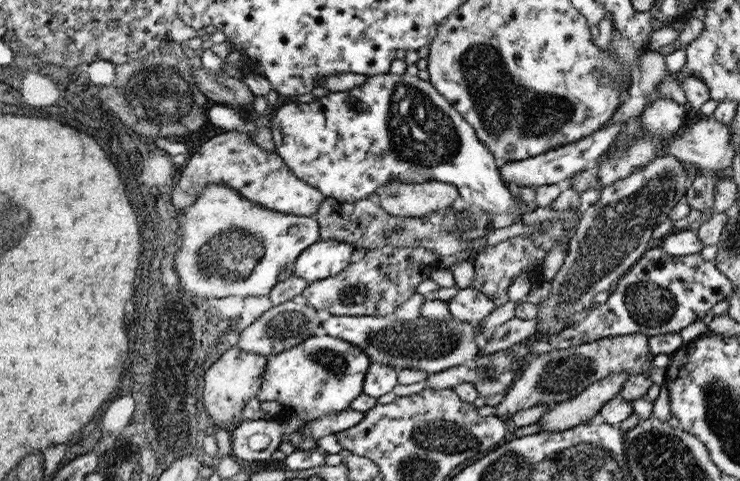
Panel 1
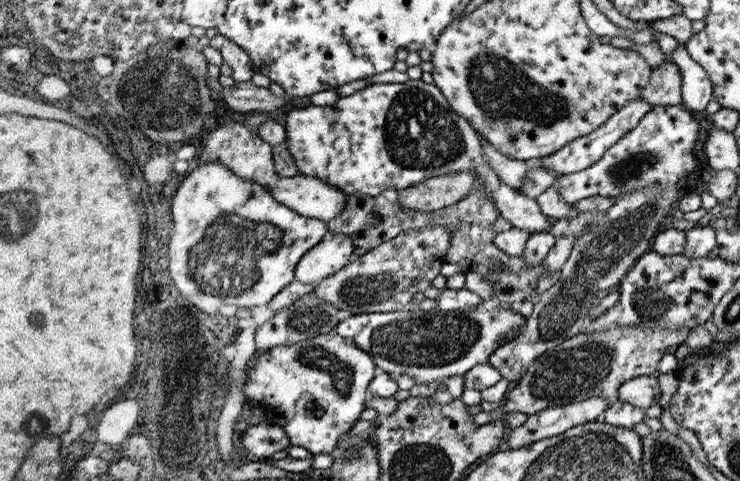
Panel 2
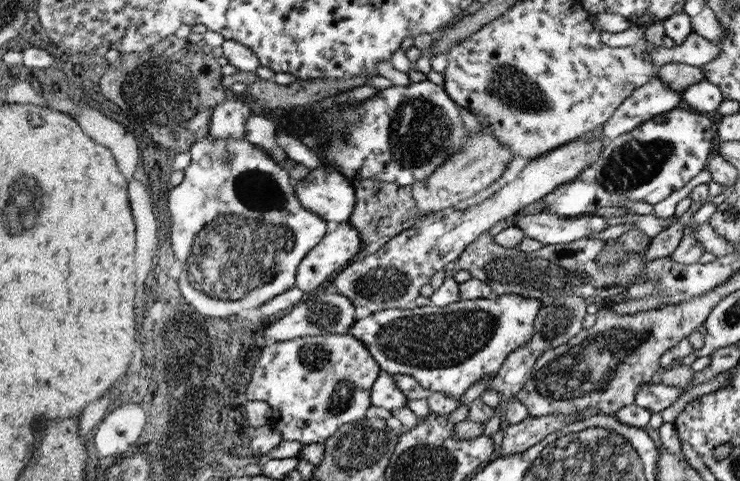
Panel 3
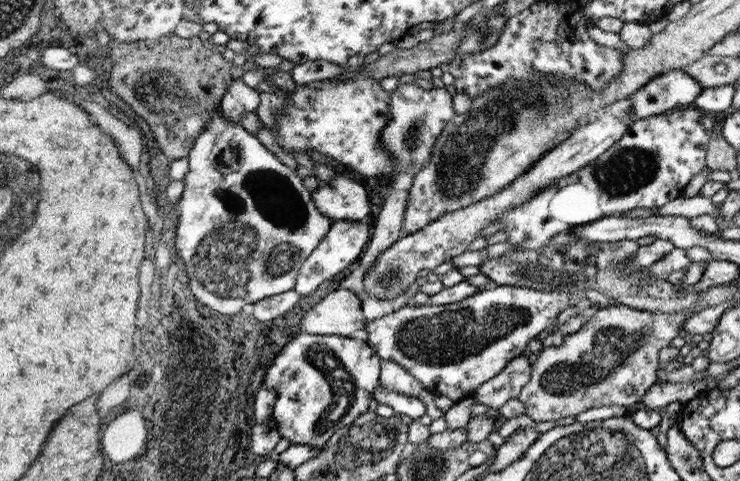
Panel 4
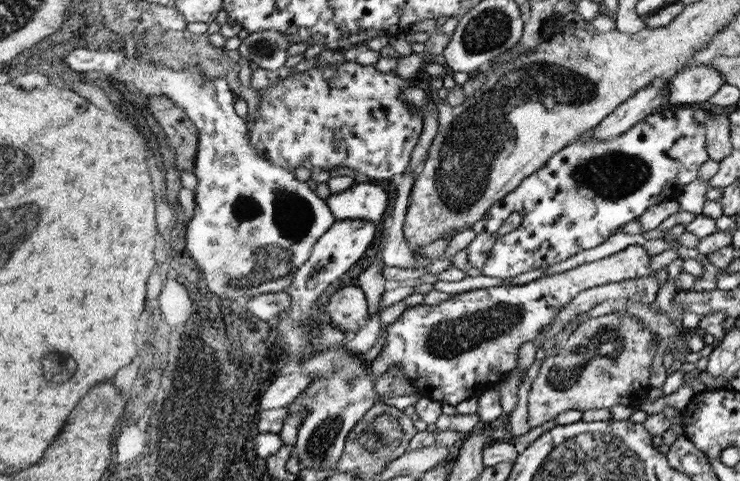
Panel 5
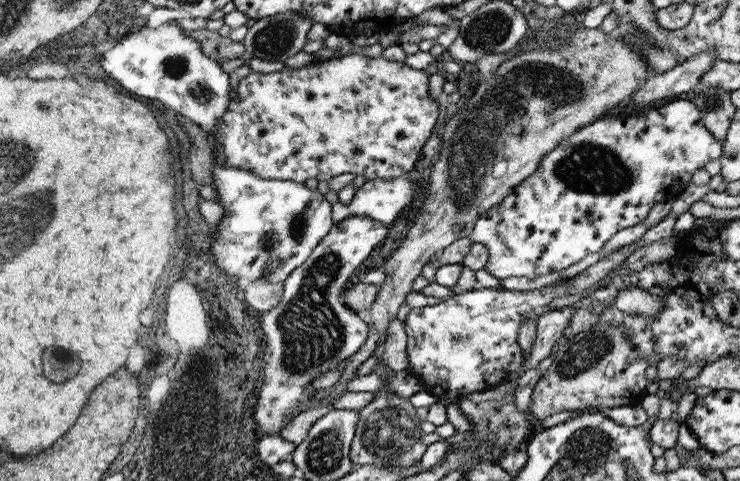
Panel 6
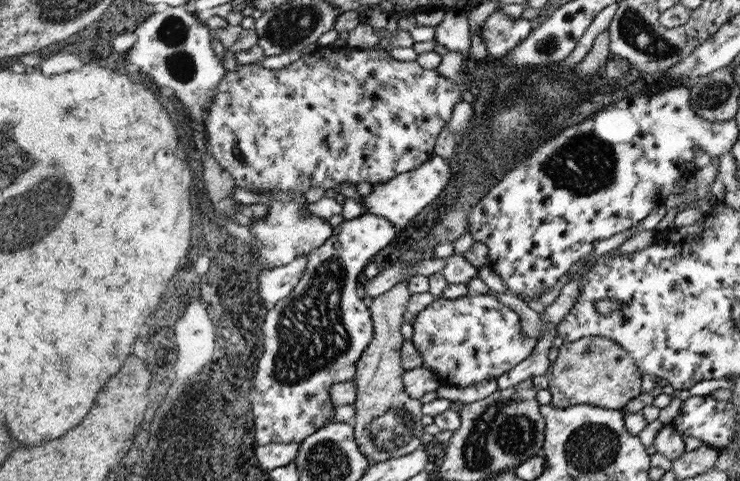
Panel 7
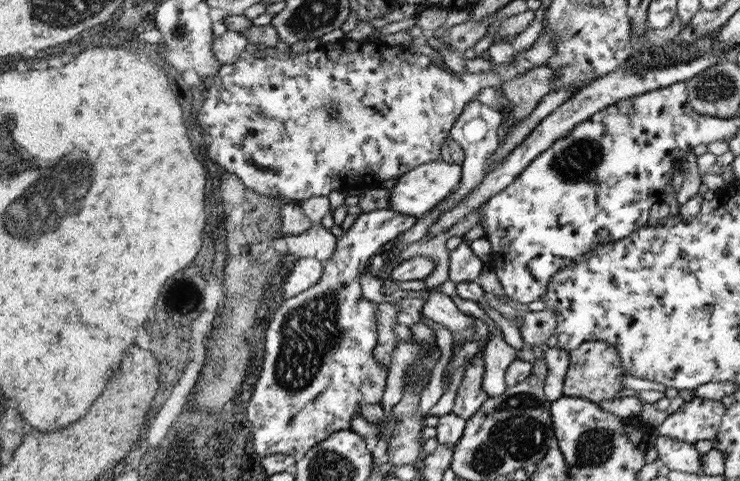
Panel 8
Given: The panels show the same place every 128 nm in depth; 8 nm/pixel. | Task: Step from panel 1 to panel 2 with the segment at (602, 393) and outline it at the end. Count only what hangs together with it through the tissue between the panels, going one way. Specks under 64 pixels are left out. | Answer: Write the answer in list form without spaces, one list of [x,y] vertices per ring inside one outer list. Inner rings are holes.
[[[595,397],[594,399],[588,398],[587,400],[560,407],[546,408],[540,414],[535,413],[528,416],[523,425],[513,428],[512,432],[510,432],[509,440],[506,440],[506,444],[509,444],[507,447],[508,449],[522,448],[526,444],[532,444],[532,442],[538,442],[538,440],[544,440],[545,438],[562,434],[575,426],[596,421],[600,415],[605,414],[608,408],[609,403],[607,400],[599,397]]]

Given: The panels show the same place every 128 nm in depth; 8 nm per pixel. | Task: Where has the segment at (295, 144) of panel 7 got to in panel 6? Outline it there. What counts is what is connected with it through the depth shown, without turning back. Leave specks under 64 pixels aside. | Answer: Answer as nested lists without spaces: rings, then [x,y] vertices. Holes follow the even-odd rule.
[[[358,53],[341,54],[330,59],[315,59],[314,62],[299,70],[284,67],[281,71],[268,74],[252,71],[238,82],[236,86],[238,89],[234,88],[234,92],[237,92],[236,98],[230,99],[222,120],[218,119],[218,154],[222,154],[224,162],[230,164],[230,168],[248,170],[248,172],[265,177],[266,180],[294,180],[294,182],[305,183],[308,178],[327,181],[340,174],[357,174],[364,176],[366,180],[398,178],[414,169],[422,148],[430,140],[432,130],[440,118],[440,104],[430,95],[430,91],[427,91],[428,75],[429,73],[416,70],[404,62],[392,62],[383,56],[374,58]]]

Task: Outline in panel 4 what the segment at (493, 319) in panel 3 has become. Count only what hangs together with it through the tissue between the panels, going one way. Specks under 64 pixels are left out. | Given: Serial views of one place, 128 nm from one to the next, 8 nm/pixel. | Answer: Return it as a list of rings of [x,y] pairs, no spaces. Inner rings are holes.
[[[491,286],[465,300],[443,302],[440,305],[402,307],[401,309],[370,321],[364,330],[368,332],[367,343],[382,360],[392,360],[402,365],[435,395],[448,396],[454,403],[474,396],[481,384],[498,376],[510,360],[528,353],[528,343],[539,338],[542,331],[552,328],[559,314],[578,304],[579,298],[564,292],[545,292],[534,288],[516,286]]]

